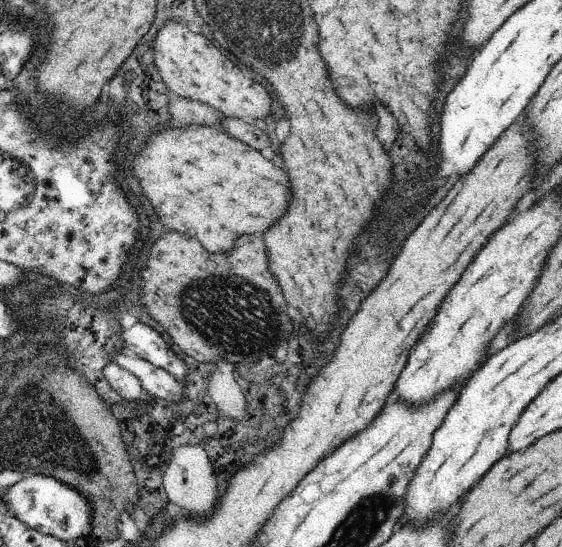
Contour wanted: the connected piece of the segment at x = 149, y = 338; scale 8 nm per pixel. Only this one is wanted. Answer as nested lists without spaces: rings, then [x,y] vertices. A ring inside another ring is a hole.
[[[136,321],[130,327],[118,331],[118,335],[127,352],[149,361],[154,367],[166,369],[178,381],[184,381],[188,375],[189,365],[149,325]]]

